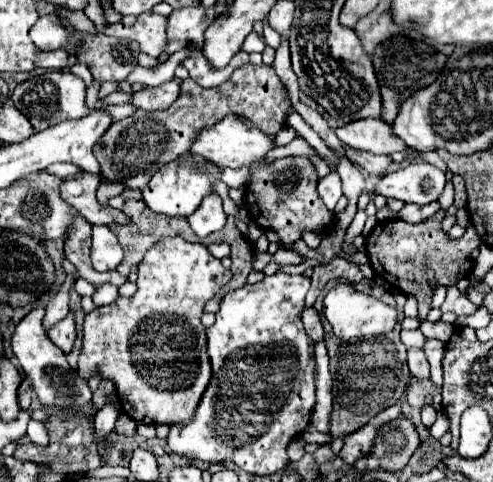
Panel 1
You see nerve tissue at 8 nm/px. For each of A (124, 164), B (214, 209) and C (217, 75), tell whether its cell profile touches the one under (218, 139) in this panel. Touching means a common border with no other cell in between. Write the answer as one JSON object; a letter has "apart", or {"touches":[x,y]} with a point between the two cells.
{"A":{"touches":[225,117]},"B":"apart","C":"apart"}

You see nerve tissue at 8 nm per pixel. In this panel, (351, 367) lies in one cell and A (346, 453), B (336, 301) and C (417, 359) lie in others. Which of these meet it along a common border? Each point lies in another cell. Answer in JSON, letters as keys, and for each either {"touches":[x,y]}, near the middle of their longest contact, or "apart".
{"A":{"touches":[360,428]},"B":{"touches":[363,338]},"C":{"touches":[406,361]}}

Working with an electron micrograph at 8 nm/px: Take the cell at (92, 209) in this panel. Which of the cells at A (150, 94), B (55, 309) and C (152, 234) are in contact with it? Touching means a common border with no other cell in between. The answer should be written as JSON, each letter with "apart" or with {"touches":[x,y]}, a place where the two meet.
{"A":"apart","B":"apart","C":{"touches":[121,223]}}

